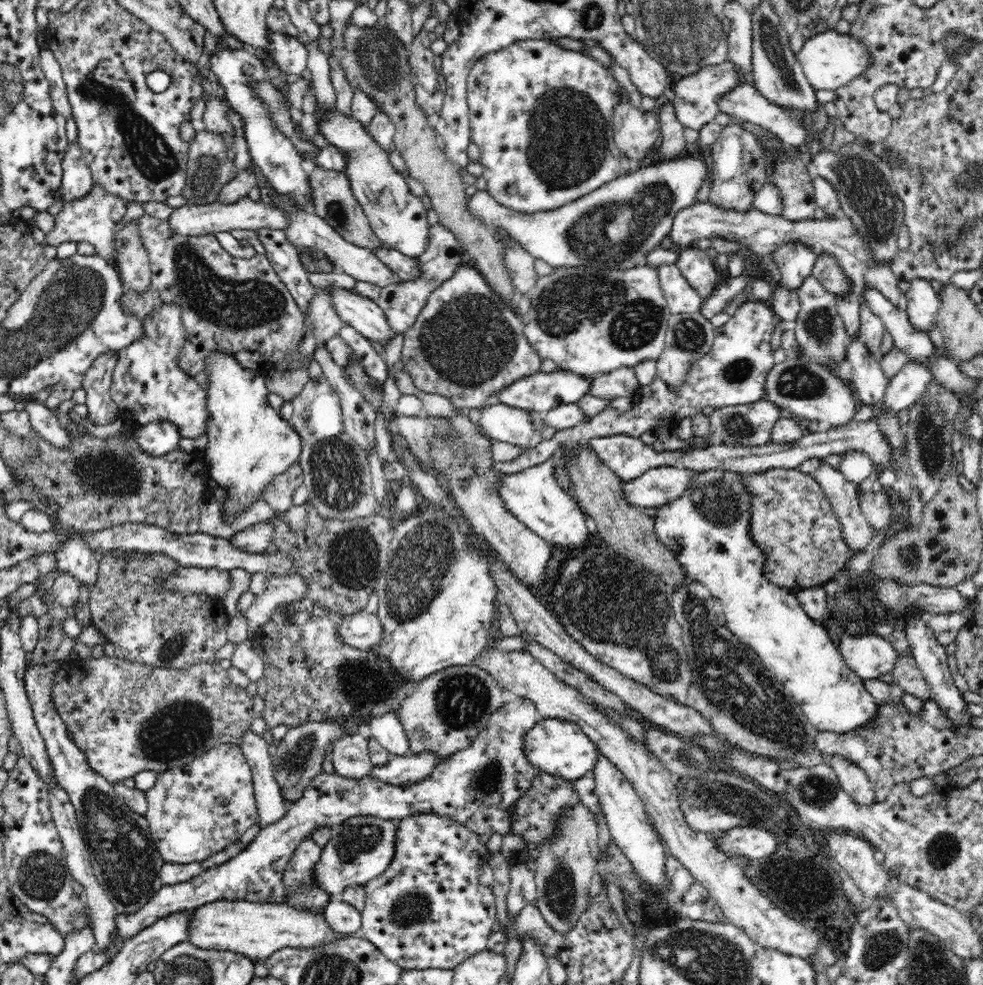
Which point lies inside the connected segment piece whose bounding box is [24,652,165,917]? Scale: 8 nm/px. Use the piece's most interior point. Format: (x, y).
(124, 857)

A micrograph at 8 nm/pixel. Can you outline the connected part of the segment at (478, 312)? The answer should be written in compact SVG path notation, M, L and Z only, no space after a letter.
M468 262L460 266L450 280L444 281L433 290L416 322L403 332L403 369L411 376L416 388L450 399L462 412L484 410L489 403L496 401L496 396L500 395L505 387L539 371L542 358L532 348L523 330L519 315L514 314L505 302L499 300L484 282L479 271Z

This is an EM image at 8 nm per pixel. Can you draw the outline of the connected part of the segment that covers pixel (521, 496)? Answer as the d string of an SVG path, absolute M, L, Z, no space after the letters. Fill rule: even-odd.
M552 460L514 474L500 474L495 484L495 493L500 497L503 507L516 520L548 544L557 544L566 549L584 546L588 538L588 527L585 525L588 518L583 515L576 501L556 483Z

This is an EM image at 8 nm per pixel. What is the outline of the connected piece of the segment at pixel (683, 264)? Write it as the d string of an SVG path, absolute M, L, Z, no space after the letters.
M690 244L686 247L675 249L678 256L675 265L680 269L682 276L696 289L696 292L704 300L713 294L715 286L725 277L712 265L706 251L698 244Z

